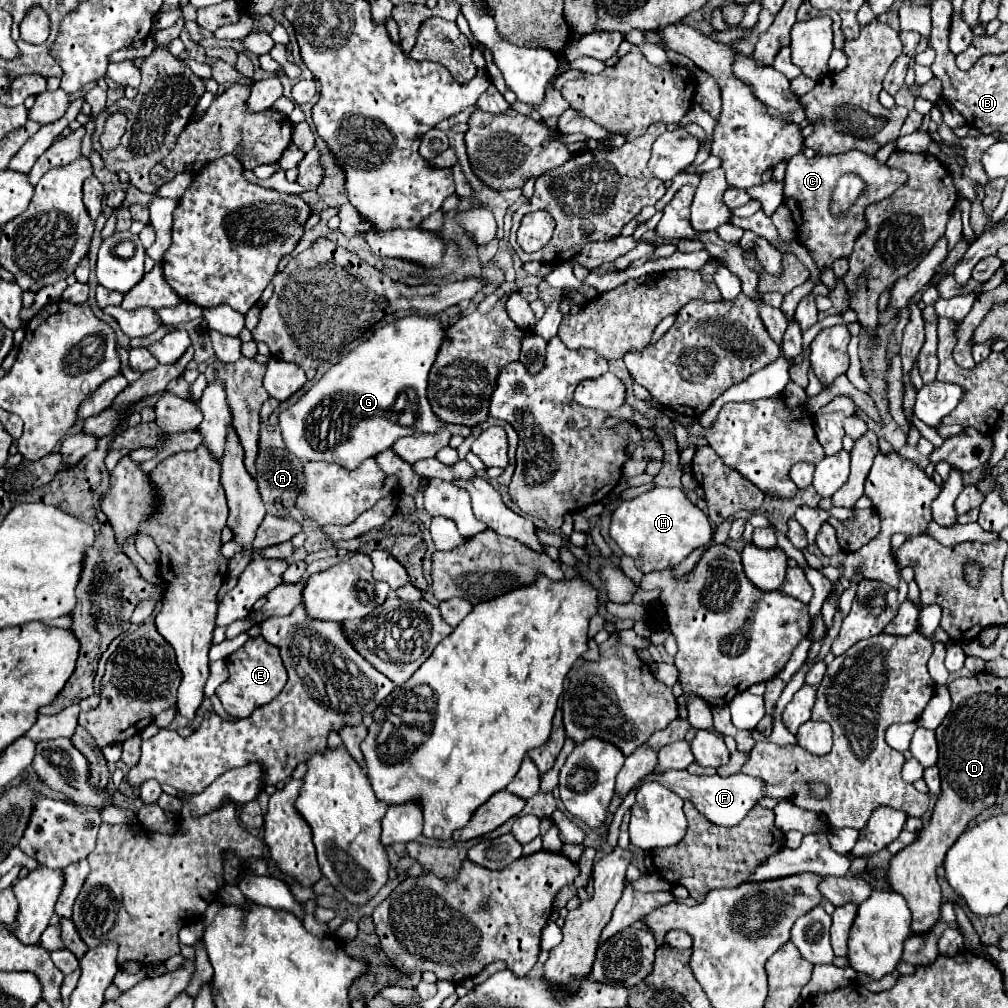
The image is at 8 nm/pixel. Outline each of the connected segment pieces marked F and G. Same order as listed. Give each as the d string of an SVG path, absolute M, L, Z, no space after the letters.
M666 771L664 775L648 775L650 781L660 781L664 787L668 787L670 791L674 791L678 797L682 797L684 801L694 803L694 807L704 813L704 817L710 823L716 825L724 825L724 827L732 827L738 825L746 813L756 805L756 799L764 797L764 783L762 779L744 775L744 773L736 773L736 775L728 775L728 777L720 777L720 775L690 775L688 771Z
M406 315L380 327L370 339L332 365L296 405L280 413L286 449L302 461L326 461L356 469L362 461L376 457L406 435L446 429L452 435L468 437L472 429L440 421L426 395L428 373L444 335L446 325L438 317Z

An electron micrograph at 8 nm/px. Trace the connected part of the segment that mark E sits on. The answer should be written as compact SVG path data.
M262 637L248 639L238 651L234 651L226 659L226 665L228 665L230 677L226 679L226 683L222 683L216 689L216 697L222 701L226 713L232 717L238 717L238 719L250 717L254 709L270 703L282 691L282 687L288 679L280 653L278 653L278 647L268 645Z

